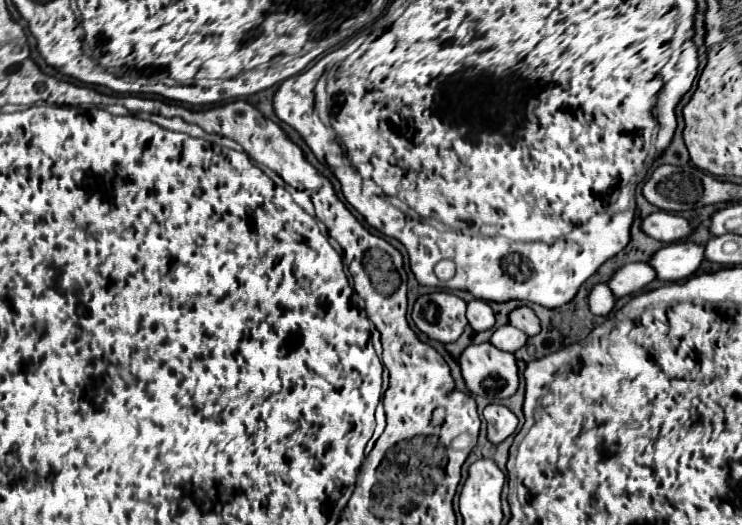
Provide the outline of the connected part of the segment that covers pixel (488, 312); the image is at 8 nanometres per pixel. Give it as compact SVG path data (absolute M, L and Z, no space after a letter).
M479 299L467 305L467 319L475 331L487 331L487 329L493 329L495 325L493 309L485 301L479 301Z

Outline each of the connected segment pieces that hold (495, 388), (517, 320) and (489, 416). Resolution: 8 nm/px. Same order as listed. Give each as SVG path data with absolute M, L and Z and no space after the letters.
M491 343L469 345L459 357L459 365L461 365L467 389L473 395L487 397L489 401L507 399L507 397L515 395L515 391L519 387L519 369L517 369L517 363L515 363L515 355L507 353L507 351L501 351Z
M519 307L509 315L509 323L521 331L525 331L529 337L541 333L541 321L529 307Z
M489 403L483 411L483 417L487 421L487 439L493 445L503 443L509 435L515 433L515 429L519 425L517 415L501 403Z

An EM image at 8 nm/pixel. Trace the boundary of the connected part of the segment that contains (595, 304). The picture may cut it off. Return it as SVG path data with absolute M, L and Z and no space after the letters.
M595 285L591 295L589 295L589 307L595 315L611 315L615 311L615 303L617 297L613 295L613 291L607 285Z

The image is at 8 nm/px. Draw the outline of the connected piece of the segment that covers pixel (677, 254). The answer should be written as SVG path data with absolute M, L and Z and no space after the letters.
M671 243L659 249L649 265L657 269L661 281L681 281L691 277L705 261L705 247L699 243Z

